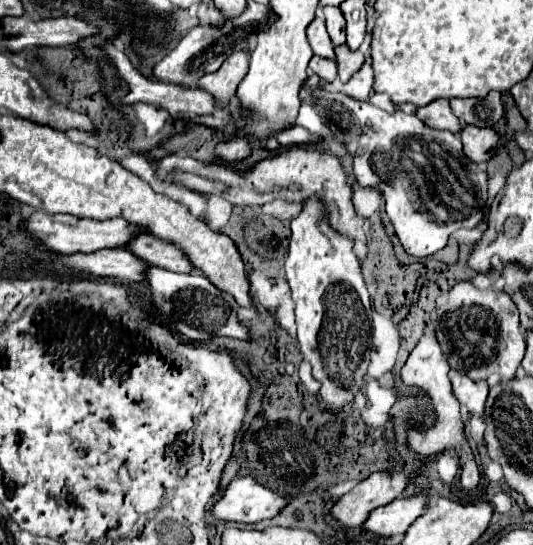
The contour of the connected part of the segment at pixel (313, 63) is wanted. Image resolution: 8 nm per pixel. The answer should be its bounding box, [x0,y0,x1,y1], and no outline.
[310,56,336,82]

